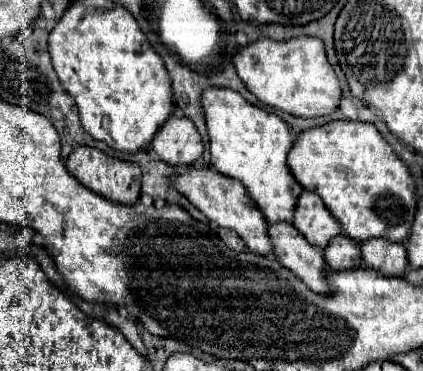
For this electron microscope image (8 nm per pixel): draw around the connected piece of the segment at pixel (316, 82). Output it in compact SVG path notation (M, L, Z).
M295 36L283 42L259 38L241 46L233 54L233 66L247 86L263 104L289 112L293 116L325 116L331 114L341 98L339 80L327 62L325 46L313 36Z

